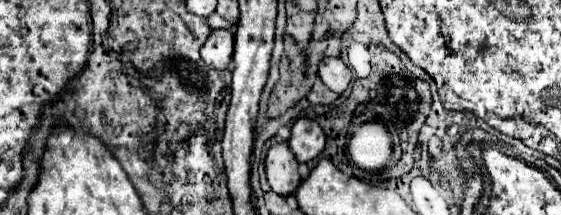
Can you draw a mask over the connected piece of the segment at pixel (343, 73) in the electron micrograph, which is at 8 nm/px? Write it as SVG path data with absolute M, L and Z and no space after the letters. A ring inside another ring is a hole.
M326 57L324 61L320 61L318 75L324 81L324 85L336 93L344 93L352 79L350 69L344 65L340 57Z

